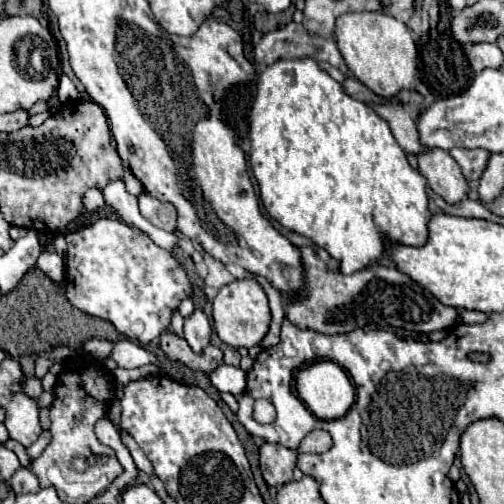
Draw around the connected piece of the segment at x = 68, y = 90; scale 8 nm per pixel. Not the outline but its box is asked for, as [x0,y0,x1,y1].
[57,74,77,104]

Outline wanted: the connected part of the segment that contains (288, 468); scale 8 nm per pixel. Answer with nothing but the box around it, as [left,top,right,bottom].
[259,442,297,486]

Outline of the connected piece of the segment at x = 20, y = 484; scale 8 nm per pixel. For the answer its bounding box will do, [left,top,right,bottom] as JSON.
[9,468,39,494]

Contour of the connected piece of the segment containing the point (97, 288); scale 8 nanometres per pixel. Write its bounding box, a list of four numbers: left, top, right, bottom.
[65,218,193,344]

